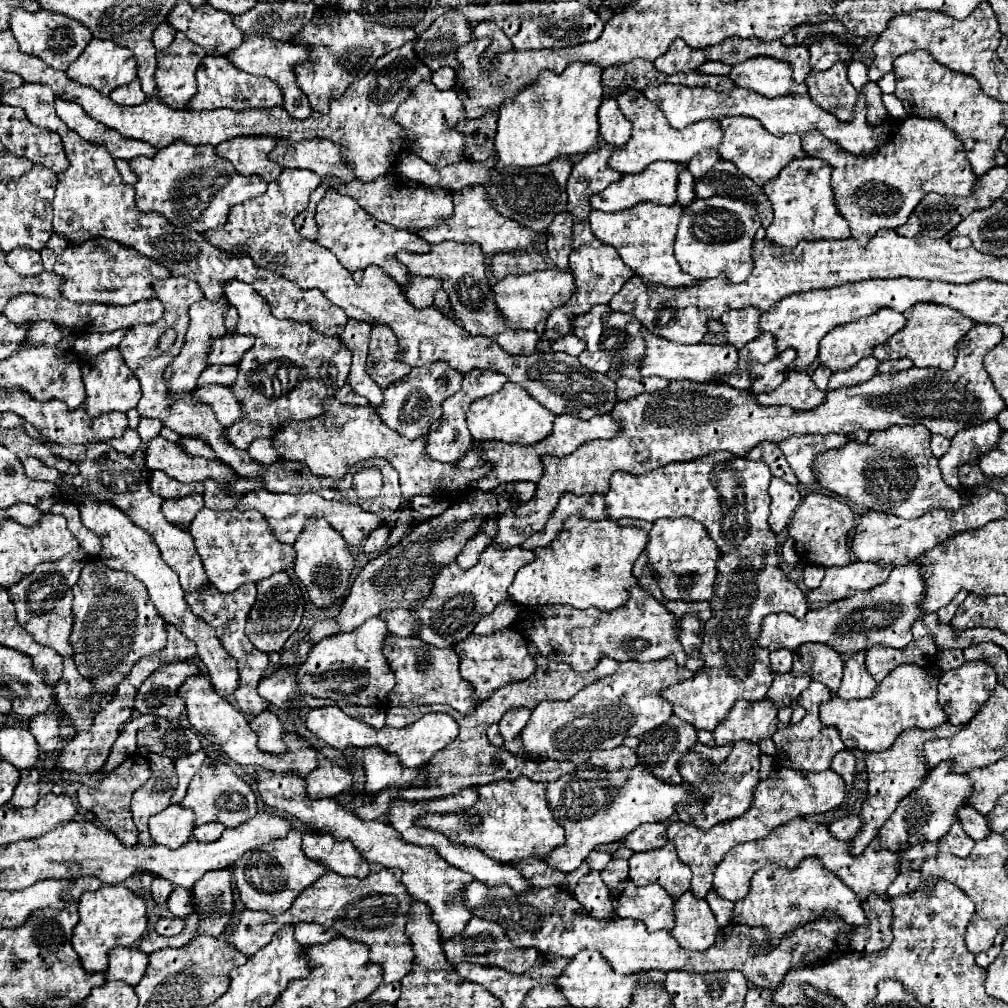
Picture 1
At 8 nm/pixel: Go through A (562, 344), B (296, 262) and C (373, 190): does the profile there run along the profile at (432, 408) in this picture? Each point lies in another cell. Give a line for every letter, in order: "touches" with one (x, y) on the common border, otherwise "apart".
A: apart
B: touches (440, 361)
C: apart

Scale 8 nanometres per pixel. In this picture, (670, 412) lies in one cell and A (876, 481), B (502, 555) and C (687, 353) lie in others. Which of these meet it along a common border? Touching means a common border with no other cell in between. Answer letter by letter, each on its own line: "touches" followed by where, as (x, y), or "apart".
A: touches (904, 425)
B: touches (505, 546)
C: touches (691, 380)

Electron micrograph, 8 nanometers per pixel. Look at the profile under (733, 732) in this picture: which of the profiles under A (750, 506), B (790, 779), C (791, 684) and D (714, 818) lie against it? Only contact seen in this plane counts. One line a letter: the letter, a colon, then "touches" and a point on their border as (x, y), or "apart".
A: touches (733, 704)
B: apart
C: touches (772, 701)
D: touches (746, 740)

